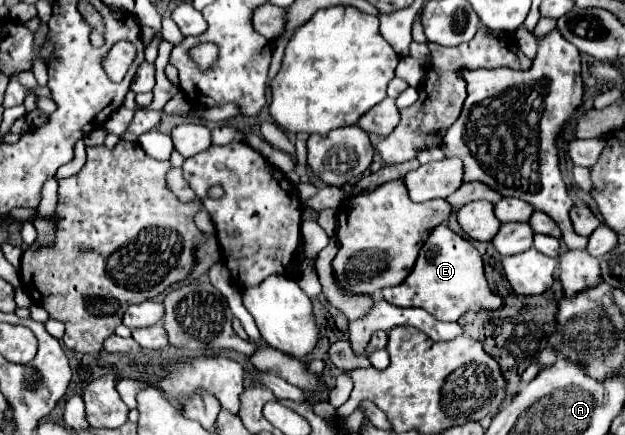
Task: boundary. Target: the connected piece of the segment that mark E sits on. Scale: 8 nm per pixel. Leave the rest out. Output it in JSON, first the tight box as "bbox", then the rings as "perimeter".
{"bbox":[383,224,503,322],"perimeter":[[[445,224],[437,226],[429,234],[407,280],[391,288],[383,288],[383,298],[401,308],[425,308],[441,322],[457,322],[467,312],[497,310],[503,306],[503,298],[493,294],[485,280],[483,258],[479,250],[473,246],[471,240],[455,234]]]}

